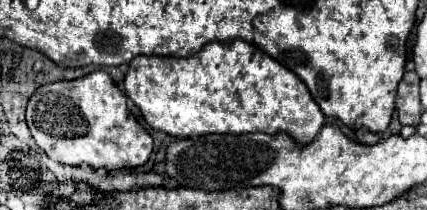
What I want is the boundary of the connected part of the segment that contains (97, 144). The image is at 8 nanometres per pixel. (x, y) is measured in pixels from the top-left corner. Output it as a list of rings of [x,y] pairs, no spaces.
[[[98,70],[92,74],[86,74],[82,78],[70,80],[70,82],[54,82],[40,86],[28,100],[26,110],[26,124],[36,140],[36,144],[52,158],[54,162],[66,164],[66,166],[92,166],[94,170],[106,168],[108,172],[140,166],[148,160],[152,152],[152,136],[150,132],[138,122],[138,118],[132,114],[128,106],[128,96],[114,84],[108,72]]]

